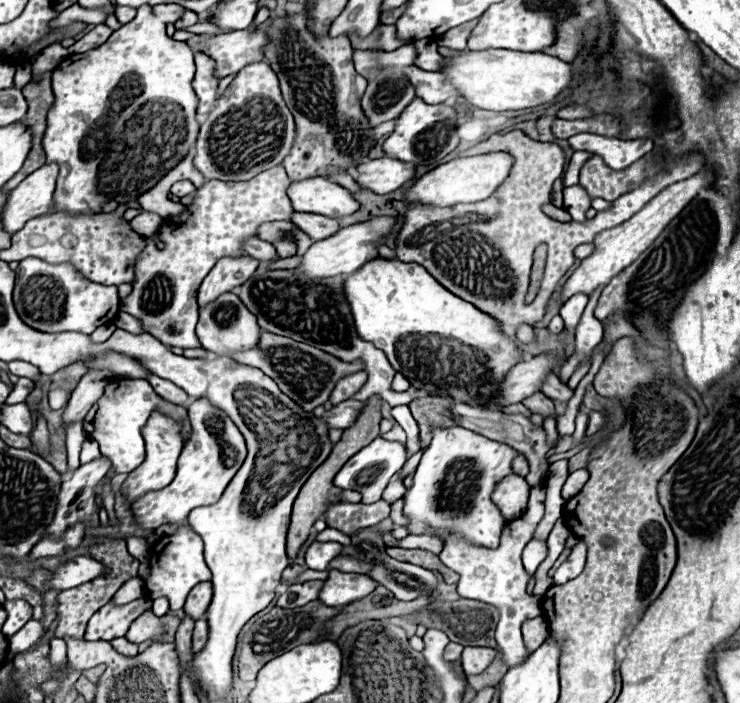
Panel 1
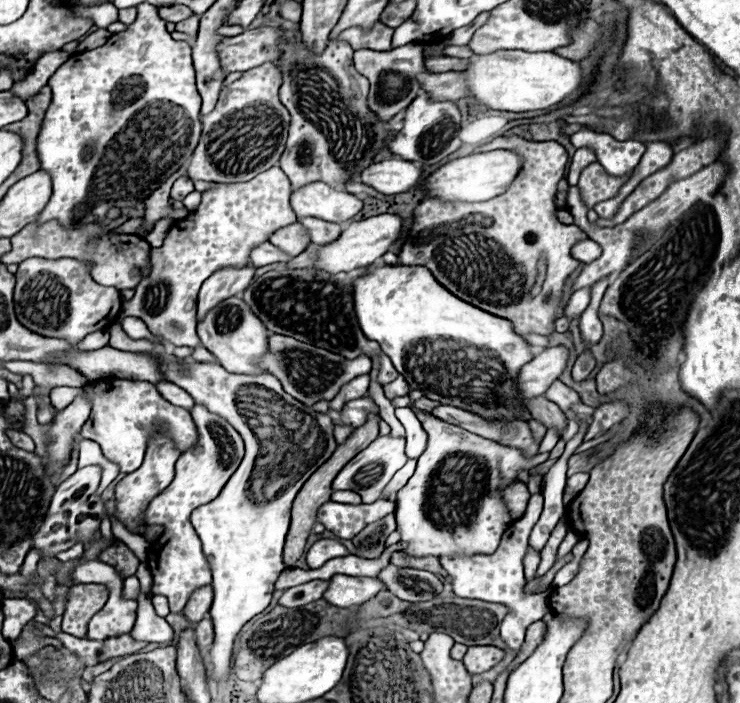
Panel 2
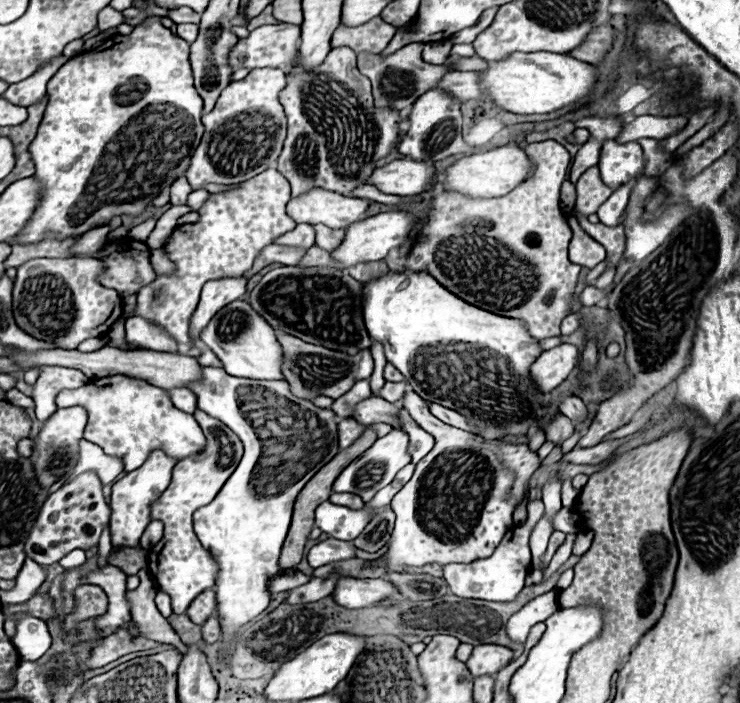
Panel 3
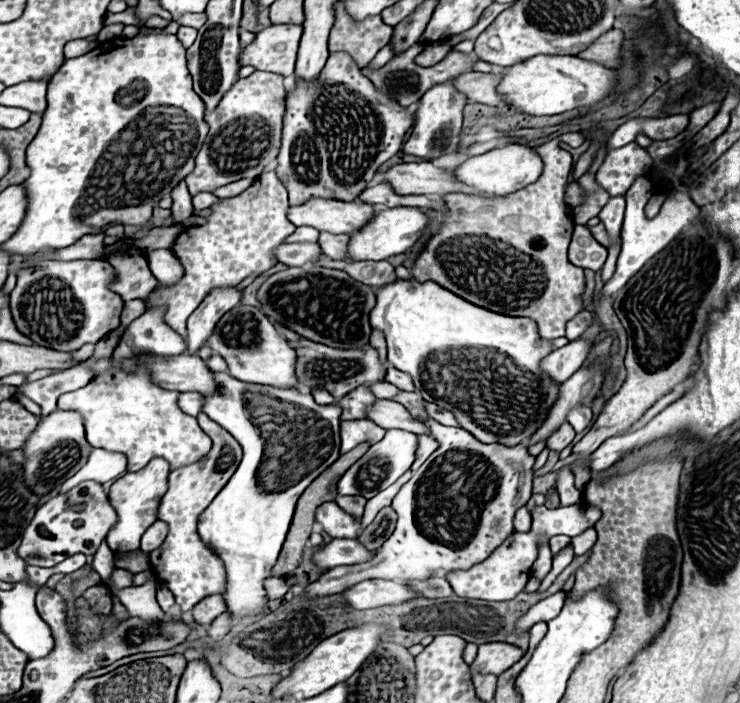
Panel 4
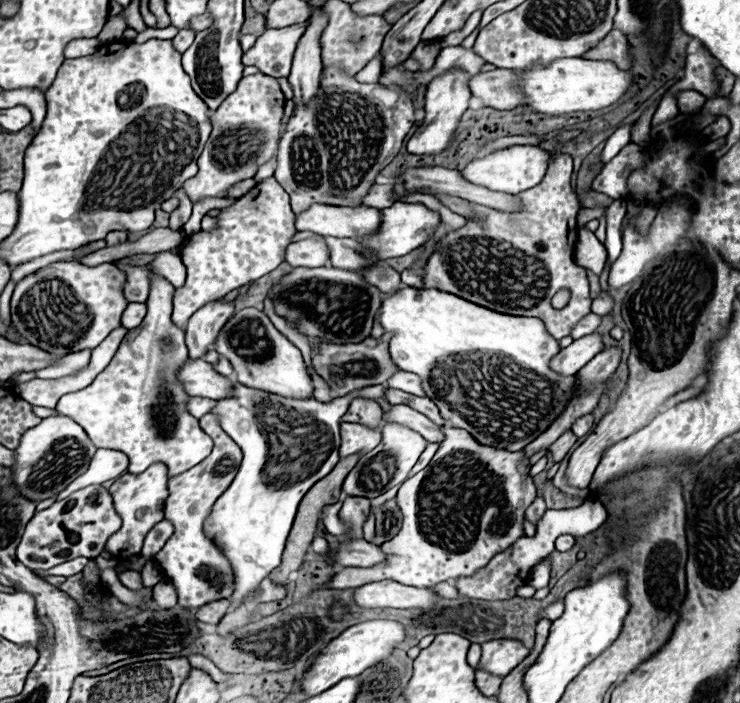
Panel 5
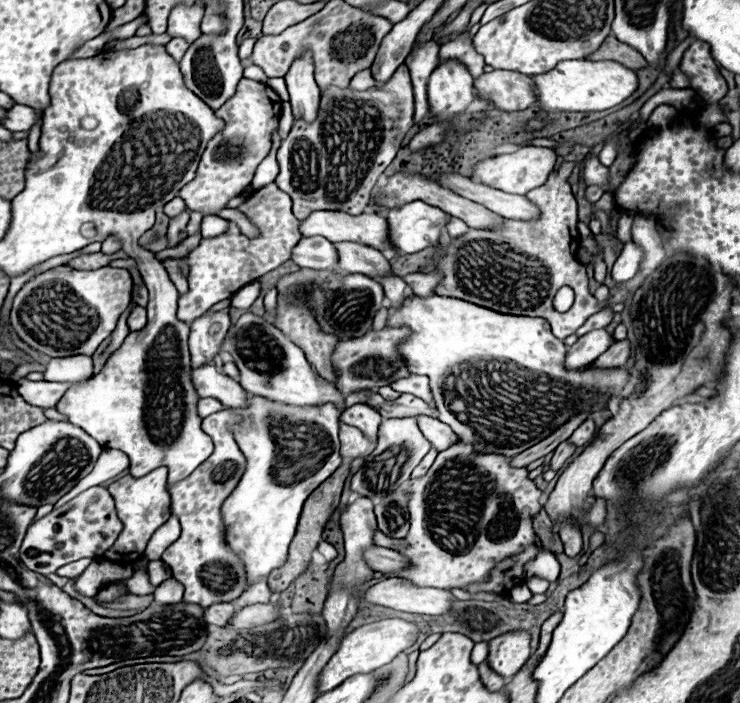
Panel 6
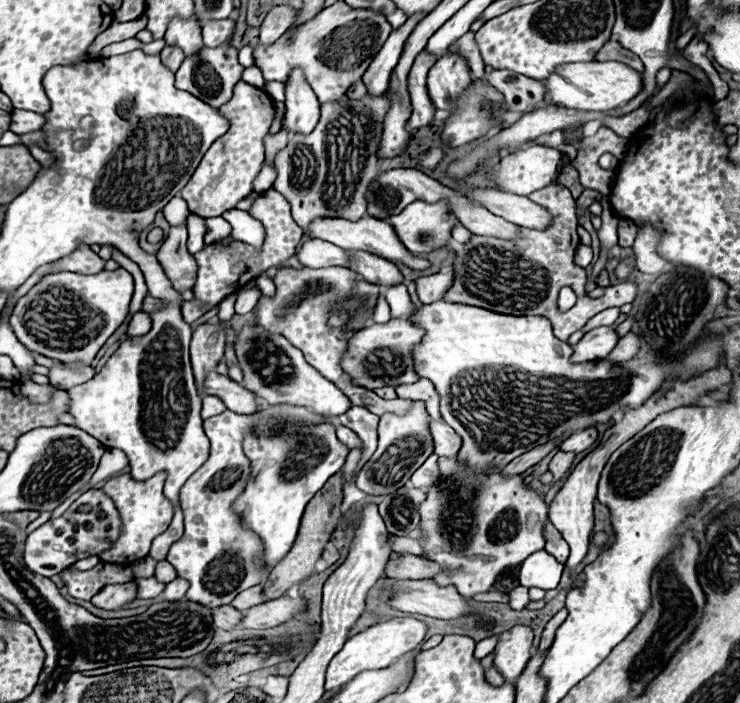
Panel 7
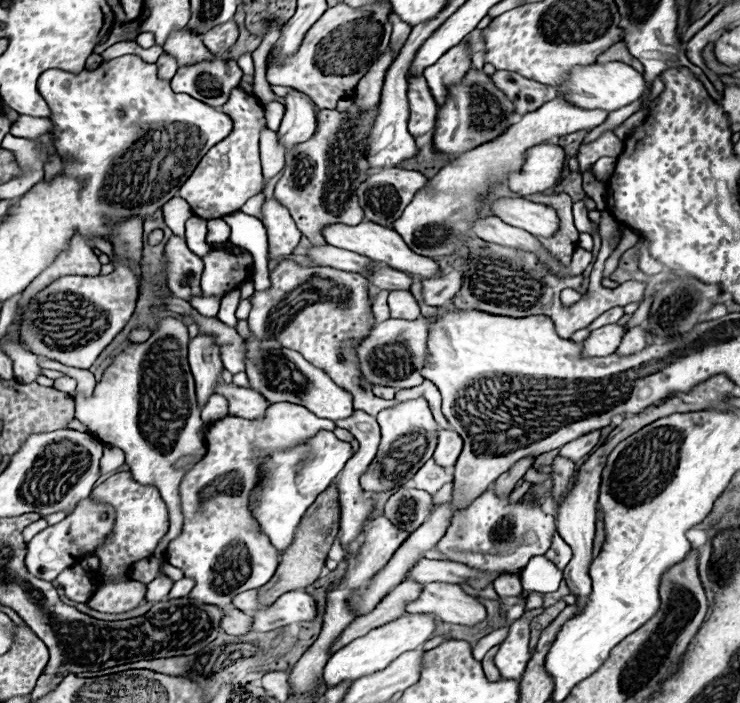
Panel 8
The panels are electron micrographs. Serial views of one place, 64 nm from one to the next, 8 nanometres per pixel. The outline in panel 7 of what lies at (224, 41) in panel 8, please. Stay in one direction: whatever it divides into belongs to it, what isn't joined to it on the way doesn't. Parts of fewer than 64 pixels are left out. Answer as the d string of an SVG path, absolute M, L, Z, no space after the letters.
M228 18L228 20L216 20L216 24L204 24L202 26L202 38L204 38L204 44L210 46L210 48L216 48L220 44L226 44L232 40L234 36L234 20Z

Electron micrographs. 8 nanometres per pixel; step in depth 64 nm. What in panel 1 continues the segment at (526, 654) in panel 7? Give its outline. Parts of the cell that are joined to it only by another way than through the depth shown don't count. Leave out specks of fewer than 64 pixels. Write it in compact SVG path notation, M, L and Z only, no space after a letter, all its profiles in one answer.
M476 646L464 648L460 662L462 662L462 668L464 668L466 676L482 674L492 664L492 660L496 658L496 654L498 654L498 650L484 648L484 646L480 646L480 648L476 648Z

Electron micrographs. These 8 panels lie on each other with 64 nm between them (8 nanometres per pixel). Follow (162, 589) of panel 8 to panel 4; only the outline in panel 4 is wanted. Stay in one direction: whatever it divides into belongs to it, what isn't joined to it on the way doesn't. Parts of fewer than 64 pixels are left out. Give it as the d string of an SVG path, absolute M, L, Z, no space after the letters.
M116 568L114 574L112 574L112 578L110 578L110 582L106 584L106 588L112 592L112 588L126 588L126 586L132 586L132 578L134 578L132 572Z

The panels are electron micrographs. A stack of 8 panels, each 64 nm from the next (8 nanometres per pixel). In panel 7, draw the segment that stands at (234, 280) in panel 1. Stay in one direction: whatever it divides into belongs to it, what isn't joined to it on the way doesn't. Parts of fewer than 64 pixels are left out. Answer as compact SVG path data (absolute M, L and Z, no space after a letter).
M218 324L198 326L190 342L190 360L200 396L204 390L206 376L216 370L222 356L224 356L224 328Z

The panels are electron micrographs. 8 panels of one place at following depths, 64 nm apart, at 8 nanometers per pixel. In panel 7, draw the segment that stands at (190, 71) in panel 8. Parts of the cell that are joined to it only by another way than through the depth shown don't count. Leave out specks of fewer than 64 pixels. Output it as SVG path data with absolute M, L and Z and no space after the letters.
M224 44L220 48L202 48L200 54L190 56L182 62L182 66L176 72L176 88L178 90L186 90L192 96L200 98L202 102L220 108L224 102L228 102L232 98L232 90L236 86L236 82L242 76L242 66L238 64L238 50L234 50L230 44Z

